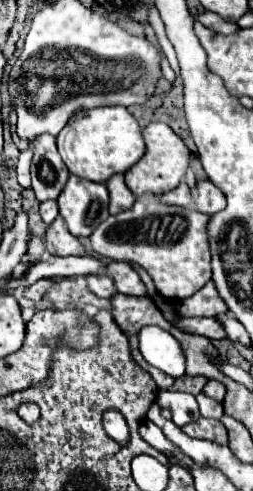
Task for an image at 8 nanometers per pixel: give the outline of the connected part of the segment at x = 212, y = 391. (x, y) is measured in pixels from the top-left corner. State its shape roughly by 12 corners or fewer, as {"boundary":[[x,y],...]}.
{"boundary":[[209,380],[203,394],[223,402],[225,386],[219,380]]}

